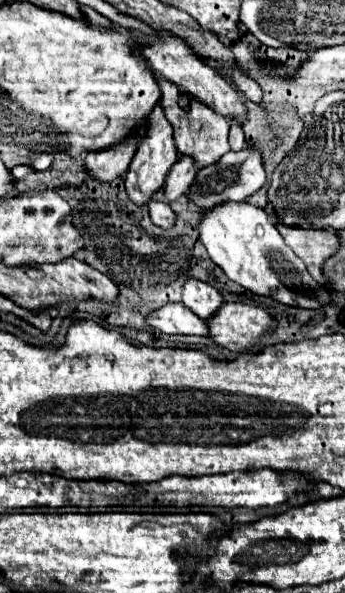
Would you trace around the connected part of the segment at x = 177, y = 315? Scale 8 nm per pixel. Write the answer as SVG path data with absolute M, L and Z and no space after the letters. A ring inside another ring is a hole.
M168 303L162 309L146 317L146 323L166 335L200 335L210 337L206 321L196 313L190 313L182 303Z

